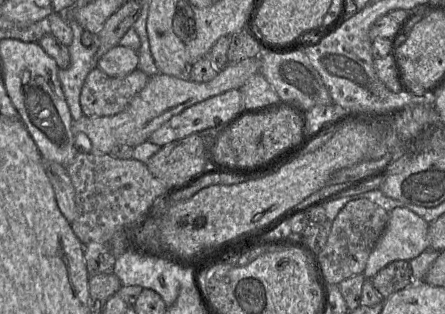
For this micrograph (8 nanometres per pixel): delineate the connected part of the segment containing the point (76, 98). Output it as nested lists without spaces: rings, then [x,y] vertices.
[[[70,20],[73,39],[69,45],[71,63],[66,69],[59,69],[58,76],[68,104],[72,119],[79,120],[84,116],[80,105],[80,94],[88,73],[97,66],[96,45],[85,46],[81,41],[83,27]]]

